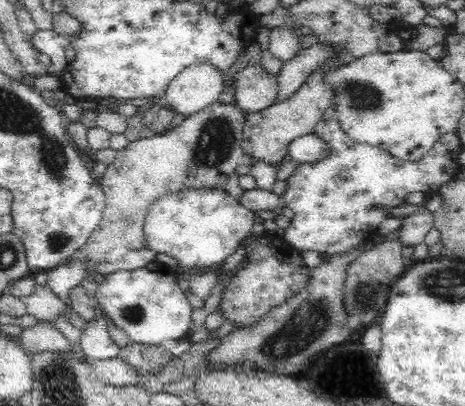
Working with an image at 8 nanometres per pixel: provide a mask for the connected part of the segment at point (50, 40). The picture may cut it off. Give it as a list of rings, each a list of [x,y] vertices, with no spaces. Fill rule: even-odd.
[[[38,30],[32,35],[31,45],[41,53],[47,53],[51,58],[51,64],[44,67],[41,74],[55,75],[61,73],[68,64],[65,48],[71,47],[70,35],[57,34],[55,31]]]

